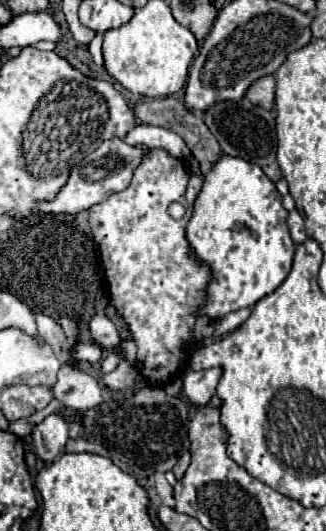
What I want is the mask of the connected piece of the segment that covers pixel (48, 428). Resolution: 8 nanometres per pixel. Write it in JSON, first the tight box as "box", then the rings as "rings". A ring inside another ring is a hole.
{"box":[25,414,67,464],"rings":[[[51,414],[39,426],[33,428],[31,442],[25,448],[33,452],[41,462],[49,464],[63,454],[67,440],[67,422],[61,416]]]}

